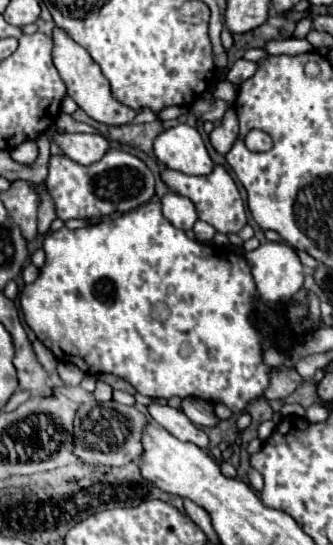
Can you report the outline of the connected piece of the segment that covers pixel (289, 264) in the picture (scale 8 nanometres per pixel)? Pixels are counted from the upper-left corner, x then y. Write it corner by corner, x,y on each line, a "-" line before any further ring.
264,242
256,250
246,252
246,260
264,302
286,302
302,288
302,262
292,246

